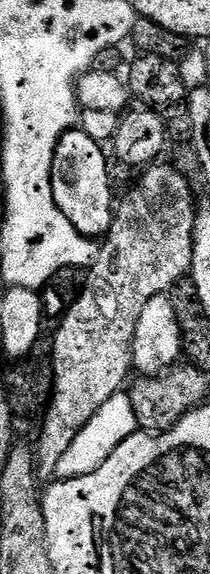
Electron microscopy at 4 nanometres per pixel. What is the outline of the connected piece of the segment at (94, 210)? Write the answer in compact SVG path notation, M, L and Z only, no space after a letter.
M69 130L61 136L54 150L52 163L52 189L56 195L56 204L70 218L72 225L89 238L100 238L107 233L112 225L114 215L114 196L112 200L112 180L108 177L108 160L104 157L105 149L90 134L79 130Z

